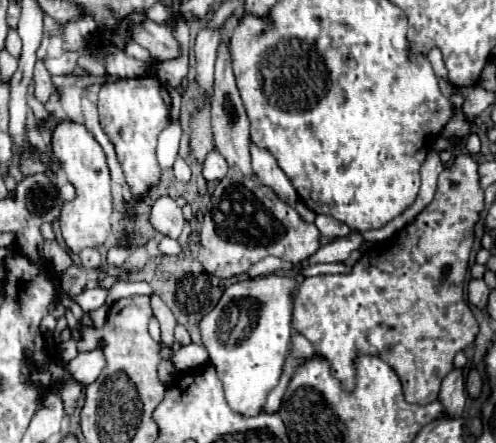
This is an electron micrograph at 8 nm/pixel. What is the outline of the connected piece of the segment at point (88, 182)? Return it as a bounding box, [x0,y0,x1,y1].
[51,119,113,253]

